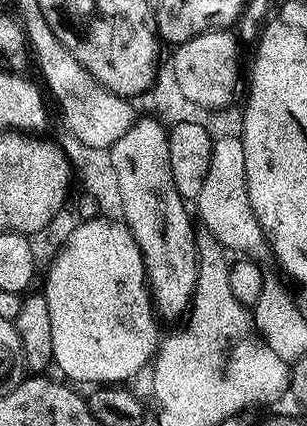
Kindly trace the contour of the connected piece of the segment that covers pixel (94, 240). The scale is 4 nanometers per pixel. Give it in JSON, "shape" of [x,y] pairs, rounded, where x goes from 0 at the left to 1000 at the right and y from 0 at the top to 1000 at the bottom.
{"shape":[[[345,507],[287,512],[254,523],[261,531],[218,559],[218,570],[192,587],[192,599],[166,615],[153,634],[153,664],[134,671],[134,688],[153,700],[160,714],[160,751],[173,761],[173,850],[208,878],[208,890],[296,892],[322,897],[309,901],[401,901],[410,887],[427,887],[466,857],[489,852],[511,829],[511,805],[521,800],[524,782],[505,768],[511,758],[508,735],[498,730],[498,711],[485,692],[479,669],[479,636],[466,631],[466,603],[453,589],[446,563],[427,549],[427,538],[397,519],[358,521]]]}

